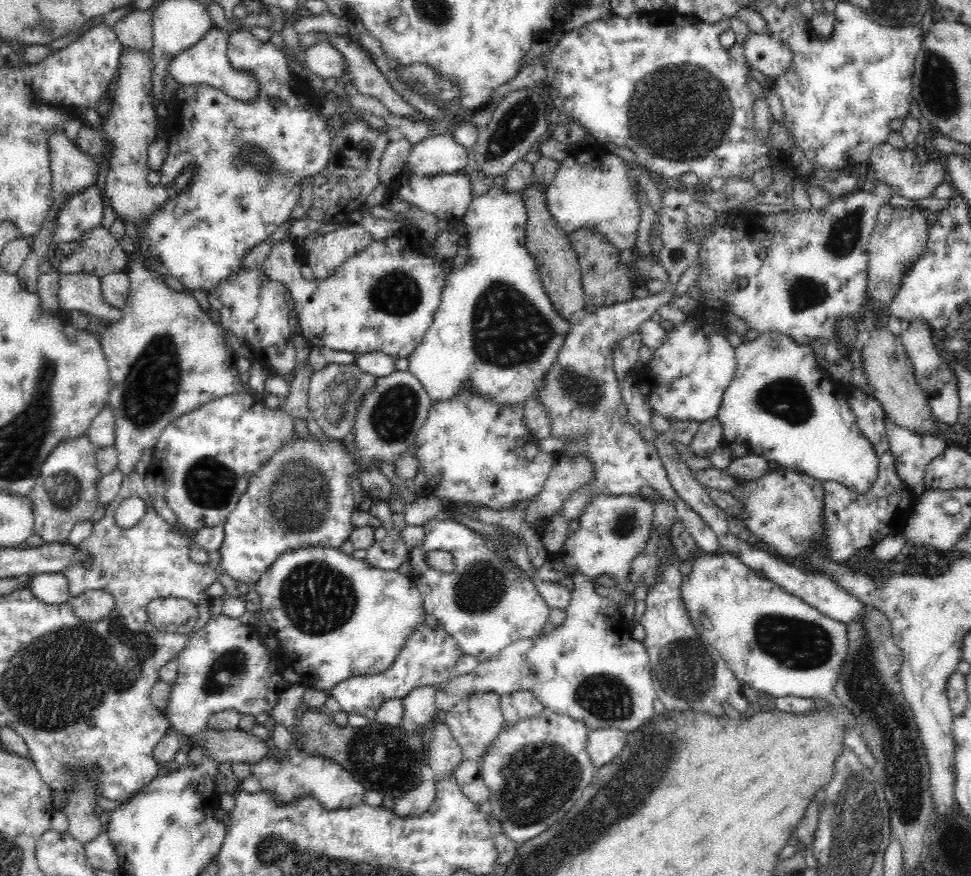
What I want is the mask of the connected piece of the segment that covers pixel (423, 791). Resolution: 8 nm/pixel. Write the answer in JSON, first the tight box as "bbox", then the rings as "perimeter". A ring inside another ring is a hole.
{"bbox":[393,781,436,817],"perimeter":[[[433,781],[420,782],[414,790],[395,800],[393,811],[397,817],[419,817],[424,814],[435,799],[436,788]]]}

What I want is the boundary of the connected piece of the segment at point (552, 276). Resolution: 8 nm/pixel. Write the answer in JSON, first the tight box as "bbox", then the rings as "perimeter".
{"bbox":[520,179,587,321],"perimeter":[[[533,179],[525,190],[520,191],[520,194],[527,211],[525,246],[536,261],[543,287],[551,298],[556,313],[568,321],[575,312],[581,311],[587,306],[583,300],[581,268],[577,254],[571,248],[569,236],[564,233],[564,230],[559,227],[556,219],[548,211],[548,199],[546,199],[544,186]]]}

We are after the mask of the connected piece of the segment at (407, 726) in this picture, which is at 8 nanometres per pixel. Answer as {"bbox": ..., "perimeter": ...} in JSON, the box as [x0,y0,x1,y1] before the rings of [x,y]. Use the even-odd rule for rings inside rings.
{"bbox":[402,686,438,733],"perimeter":[[[424,686],[412,690],[403,699],[404,718],[402,718],[402,731],[412,733],[420,730],[428,722],[434,720],[438,706],[436,706],[436,691],[434,687]]]}

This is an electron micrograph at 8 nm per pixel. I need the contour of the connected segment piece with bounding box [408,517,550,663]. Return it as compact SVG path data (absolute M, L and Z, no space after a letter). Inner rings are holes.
M430 518L422 524L422 528L424 529L424 540L409 548L408 561L412 564L409 576L421 592L425 612L432 614L438 620L439 626L456 641L461 656L470 655L478 659L480 663L488 662L490 658L498 656L504 648L512 646L512 643L522 639L536 638L541 634L542 628L549 620L550 609L536 591L530 577L522 572L515 562L513 567L508 567L498 557L498 553L482 541L478 532L452 518ZM430 550L447 550L454 557L455 569L450 574L444 574L428 567L426 554Z

